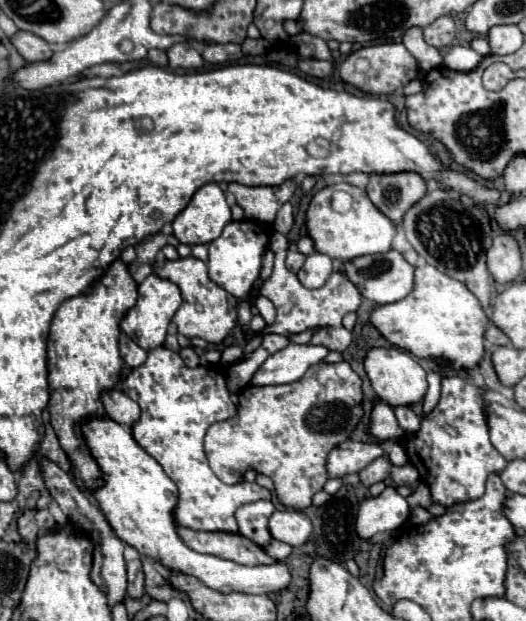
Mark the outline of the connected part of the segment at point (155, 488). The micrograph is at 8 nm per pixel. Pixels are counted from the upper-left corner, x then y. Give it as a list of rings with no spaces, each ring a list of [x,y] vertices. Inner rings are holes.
[[[92,419],[82,427],[84,439],[90,447],[90,453],[102,469],[106,485],[96,489],[92,495],[98,501],[100,511],[108,517],[116,535],[136,547],[142,555],[154,559],[170,571],[180,571],[184,575],[196,577],[206,587],[220,593],[252,593],[266,595],[282,591],[290,585],[290,569],[284,563],[272,565],[240,565],[236,561],[226,561],[216,555],[206,555],[192,551],[176,533],[174,509],[178,505],[178,487],[164,473],[162,465],[148,455],[132,437],[132,431],[112,419]]]

